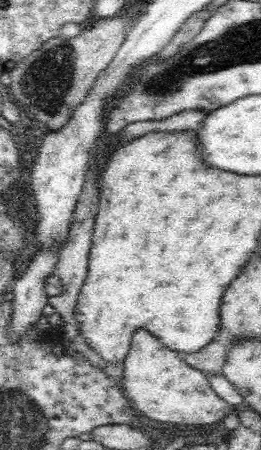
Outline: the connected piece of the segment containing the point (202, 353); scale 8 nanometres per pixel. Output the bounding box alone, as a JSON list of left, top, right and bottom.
[179,338,228,374]

